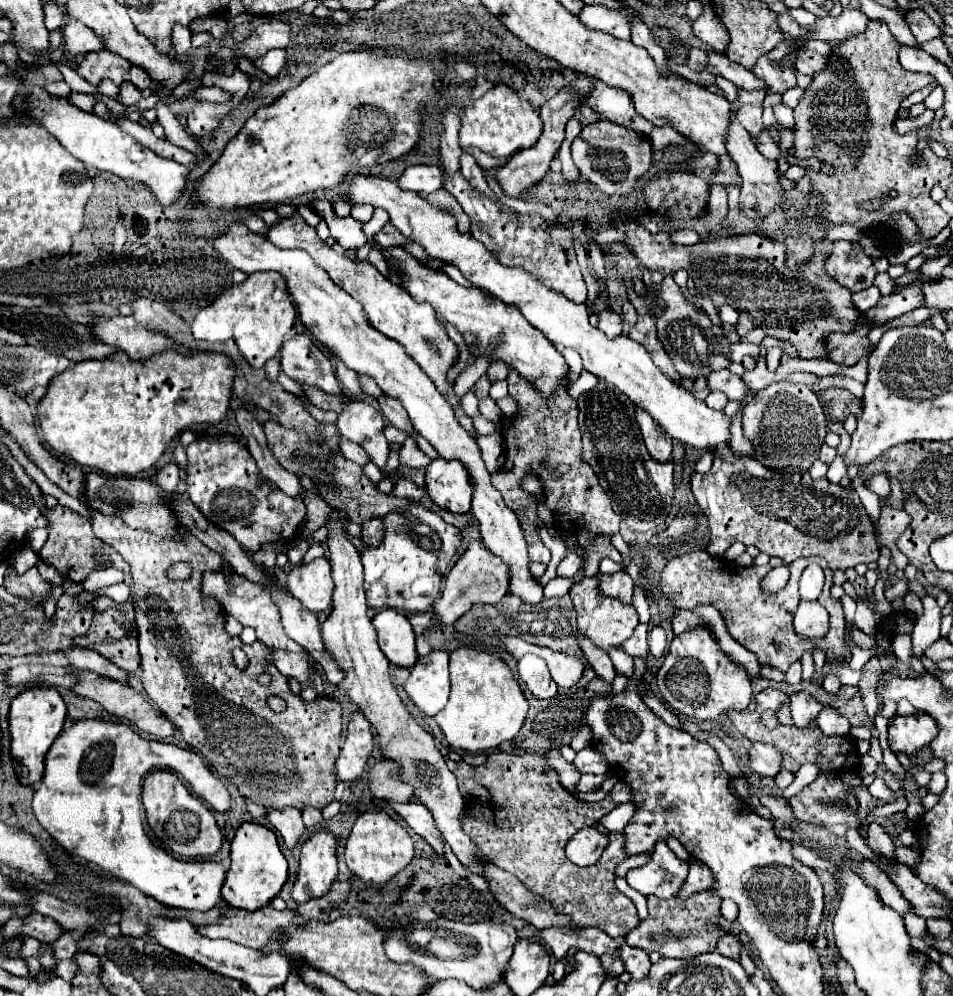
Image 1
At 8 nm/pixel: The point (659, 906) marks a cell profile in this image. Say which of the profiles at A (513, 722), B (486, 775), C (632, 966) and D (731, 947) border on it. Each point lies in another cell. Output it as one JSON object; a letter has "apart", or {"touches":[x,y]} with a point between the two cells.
{"A":"apart","B":{"touches":[631,930]},"C":{"touches":[636,946]},"D":{"touches":[720,939]}}

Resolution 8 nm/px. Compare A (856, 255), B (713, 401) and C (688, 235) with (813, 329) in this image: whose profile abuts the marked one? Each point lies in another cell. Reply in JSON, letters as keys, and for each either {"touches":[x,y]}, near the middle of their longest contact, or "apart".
{"A":{"touches":[832,276]},"B":"apart","C":{"touches":[680,244]}}

